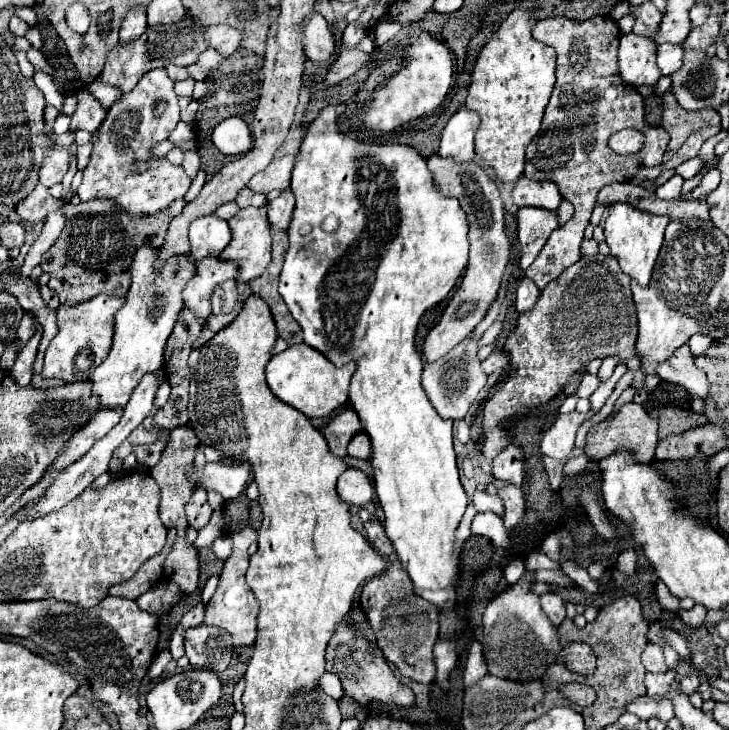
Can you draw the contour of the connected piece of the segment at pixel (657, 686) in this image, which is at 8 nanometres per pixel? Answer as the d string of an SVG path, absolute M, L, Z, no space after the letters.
M667 669L663 673L647 673L645 675L645 687L649 695L663 695L671 681L677 679L677 673L673 669Z

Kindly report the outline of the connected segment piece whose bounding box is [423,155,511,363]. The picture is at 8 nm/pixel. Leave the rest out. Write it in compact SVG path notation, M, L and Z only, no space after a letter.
M431 155L427 159L429 171L433 173L433 185L437 187L439 193L447 197L457 197L461 209L467 215L469 221L469 243L471 243L471 253L469 253L469 263L463 273L463 281L457 287L455 295L447 303L447 309L433 327L425 339L423 345L423 355L425 361L437 361L443 355L447 355L455 345L459 345L487 315L491 303L497 299L499 289L501 289L501 279L509 263L509 239L505 235L505 211L503 202L499 197L497 185L491 181L491 177L477 165L477 163L453 163L451 159L441 159L439 155Z

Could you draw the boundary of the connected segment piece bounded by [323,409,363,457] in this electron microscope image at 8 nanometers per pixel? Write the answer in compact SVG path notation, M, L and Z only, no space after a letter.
M345 409L343 413L339 413L325 429L323 435L329 443L331 453L345 457L347 455L347 445L351 443L351 439L355 435L359 435L363 431L361 427L361 419L357 417L357 413L353 409Z

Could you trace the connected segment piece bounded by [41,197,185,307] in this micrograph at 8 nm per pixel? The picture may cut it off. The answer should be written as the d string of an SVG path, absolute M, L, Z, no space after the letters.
M185 197L175 199L167 209L163 209L157 215L131 215L127 213L123 207L119 207L113 199L91 199L87 203L79 203L79 205L69 205L65 207L65 229L61 231L57 243L53 243L53 247L43 255L41 259L41 269L45 273L49 273L49 287L53 291L57 291L57 297L61 301L61 305L79 305L83 301L89 301L93 297L97 297L99 293L105 295L125 295L129 289L129 259L133 259L133 251L137 251L137 247L141 247L143 243L149 243L153 247L161 247L161 243L165 241L165 233L167 227L171 223L171 219L185 207Z

